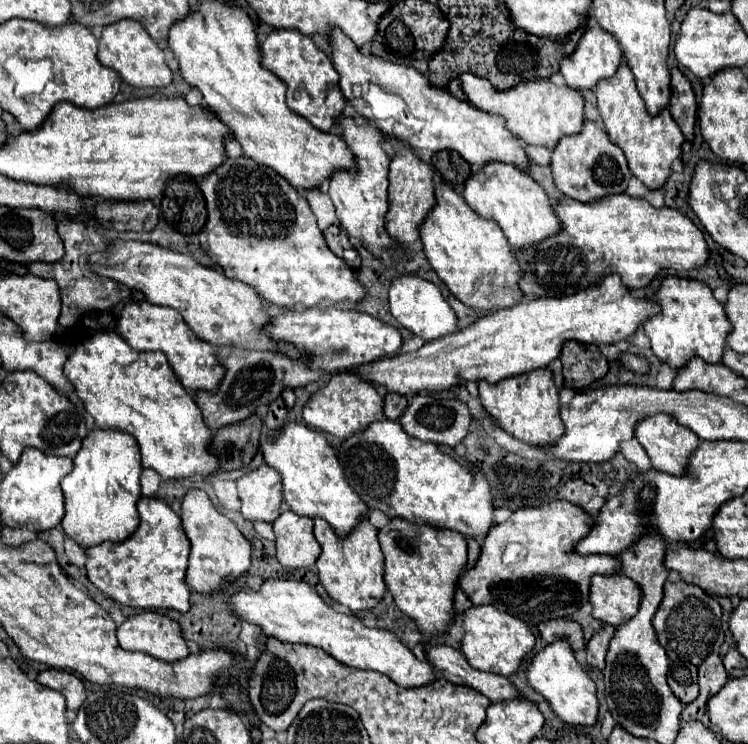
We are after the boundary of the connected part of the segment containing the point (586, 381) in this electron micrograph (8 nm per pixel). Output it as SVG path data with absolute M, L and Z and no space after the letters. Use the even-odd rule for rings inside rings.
M564 346L560 354L564 384L572 390L584 390L596 380L604 378L610 370L608 360L598 350L598 346Z

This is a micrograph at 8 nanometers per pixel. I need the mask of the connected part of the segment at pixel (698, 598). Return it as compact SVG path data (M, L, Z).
M666 582L664 598L654 614L652 626L656 630L658 642L664 646L668 658L672 662L690 662L700 664L708 654L718 652L724 644L724 628L722 628L722 608L696 584L686 582Z

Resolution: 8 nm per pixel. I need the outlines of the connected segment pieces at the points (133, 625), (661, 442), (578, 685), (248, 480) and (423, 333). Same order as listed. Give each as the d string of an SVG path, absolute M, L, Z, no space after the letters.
M142 612L118 626L118 642L124 650L140 650L164 662L176 662L188 656L180 626L156 612Z
M652 416L636 424L636 438L646 450L652 468L674 476L684 476L688 460L700 444L700 438L688 428L680 428L672 416Z
M558 640L550 646L546 646L542 652L538 652L532 662L528 664L526 678L530 686L542 694L552 710L572 726L594 726L598 720L598 700L596 700L596 684L588 676L586 670L580 670L574 652L566 640Z
M260 466L238 482L238 494L242 500L242 516L246 520L274 522L280 516L282 506L282 476L272 466Z
M404 274L404 276L398 276L392 280L390 312L400 322L400 326L410 330L414 336L424 338L426 342L442 338L444 334L452 334L458 330L458 318L456 318L454 310L450 308L450 304L444 300L438 286L434 286L432 282L418 278L418 276Z

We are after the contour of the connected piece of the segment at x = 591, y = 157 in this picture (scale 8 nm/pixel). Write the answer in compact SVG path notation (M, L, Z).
M588 120L580 134L564 136L554 148L552 174L558 190L578 202L594 202L612 194L622 194L626 192L628 180L632 178L622 148L612 144L608 140L608 134Z

